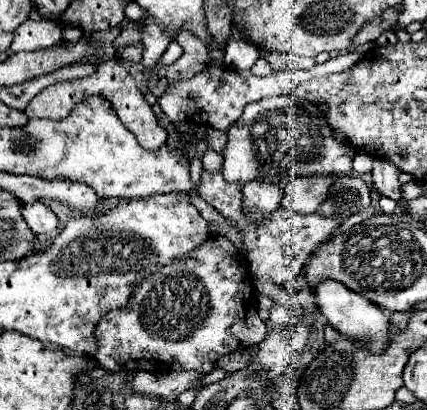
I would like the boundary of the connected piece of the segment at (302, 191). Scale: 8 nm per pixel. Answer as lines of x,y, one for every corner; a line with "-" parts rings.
307,176
307,178
295,178
289,182
285,196
283,196
283,206
301,212
301,214
311,214
315,212
323,198
329,192
331,186
331,176

